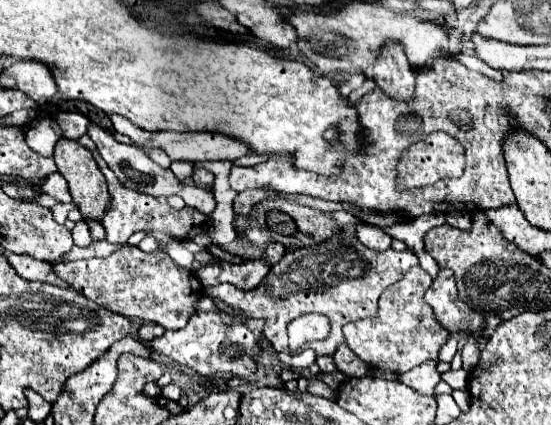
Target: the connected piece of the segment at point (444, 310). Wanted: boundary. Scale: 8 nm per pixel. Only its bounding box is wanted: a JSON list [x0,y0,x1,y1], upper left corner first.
[424,269,486,337]

